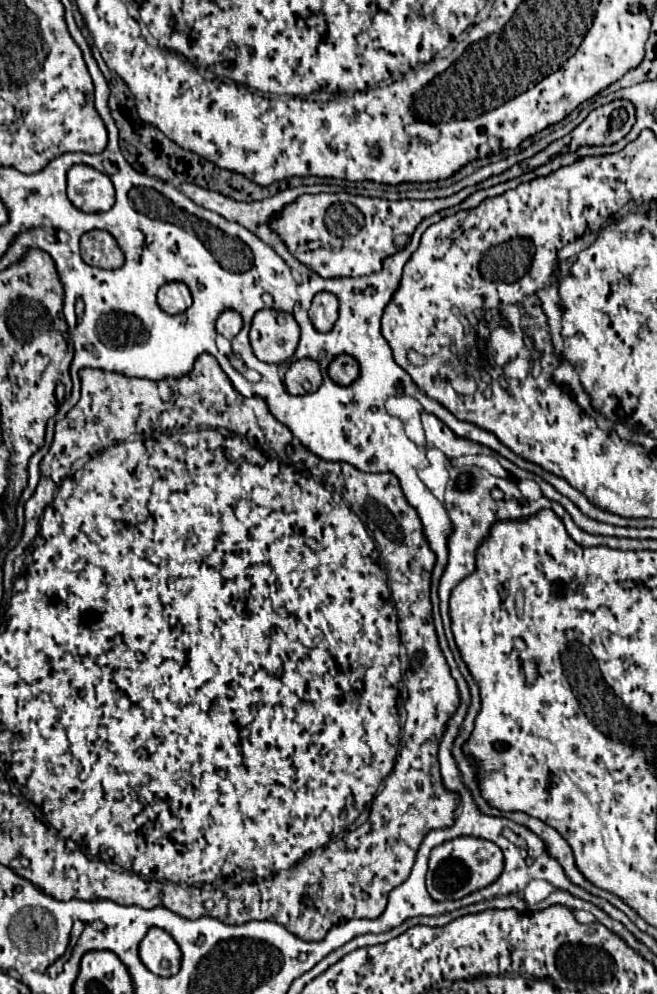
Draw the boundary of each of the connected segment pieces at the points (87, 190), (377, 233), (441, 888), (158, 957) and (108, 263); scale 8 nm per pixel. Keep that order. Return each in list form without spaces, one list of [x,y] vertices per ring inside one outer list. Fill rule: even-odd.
[[[74,165],[68,171],[68,199],[86,213],[108,211],[114,205],[114,185],[104,173]]]
[[[466,187],[446,199],[432,201],[386,201],[372,197],[354,197],[348,193],[320,193],[302,195],[272,221],[272,229],[282,237],[290,253],[314,269],[322,277],[360,277],[382,269],[382,261],[398,253],[412,237],[414,229],[422,219],[462,203],[468,195],[476,193],[478,187]],[[334,203],[350,203],[358,209],[328,209]],[[326,209],[326,221],[322,219]]]
[[[458,837],[452,841],[446,841],[432,849],[428,873],[426,873],[426,887],[434,901],[454,901],[470,895],[472,891],[478,891],[498,879],[504,867],[504,857],[498,845],[486,839],[474,839],[474,837]]]
[[[154,927],[140,943],[140,959],[154,975],[172,977],[180,971],[182,951],[166,931]]]
[[[88,231],[80,239],[82,259],[100,269],[118,269],[124,265],[124,253],[108,231]]]

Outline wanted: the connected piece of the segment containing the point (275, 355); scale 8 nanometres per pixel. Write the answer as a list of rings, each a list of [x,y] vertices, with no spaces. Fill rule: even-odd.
[[[262,309],[254,315],[250,343],[254,355],[264,363],[288,361],[298,345],[300,327],[290,313]]]

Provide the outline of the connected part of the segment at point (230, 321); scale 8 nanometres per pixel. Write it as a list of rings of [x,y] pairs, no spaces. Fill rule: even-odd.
[[[226,309],[216,321],[216,331],[220,335],[224,335],[226,339],[232,339],[234,335],[238,335],[240,329],[242,329],[242,317],[240,317],[240,313],[236,313],[232,309]]]

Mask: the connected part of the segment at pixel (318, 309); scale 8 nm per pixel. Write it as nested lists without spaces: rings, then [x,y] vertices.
[[[322,291],[312,299],[312,307],[310,307],[308,313],[310,313],[314,327],[318,331],[326,333],[326,331],[332,329],[332,325],[338,319],[338,299],[332,293]]]

